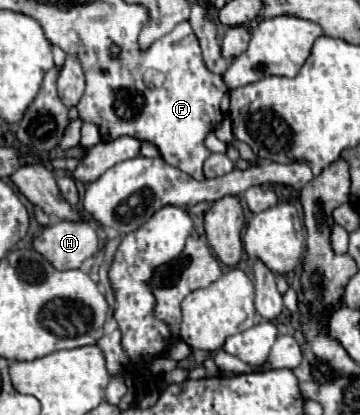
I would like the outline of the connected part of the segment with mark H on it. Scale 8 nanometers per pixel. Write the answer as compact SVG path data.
M60 220L46 226L42 234L34 238L32 246L58 270L70 270L80 268L80 264L98 250L98 236L86 220Z

